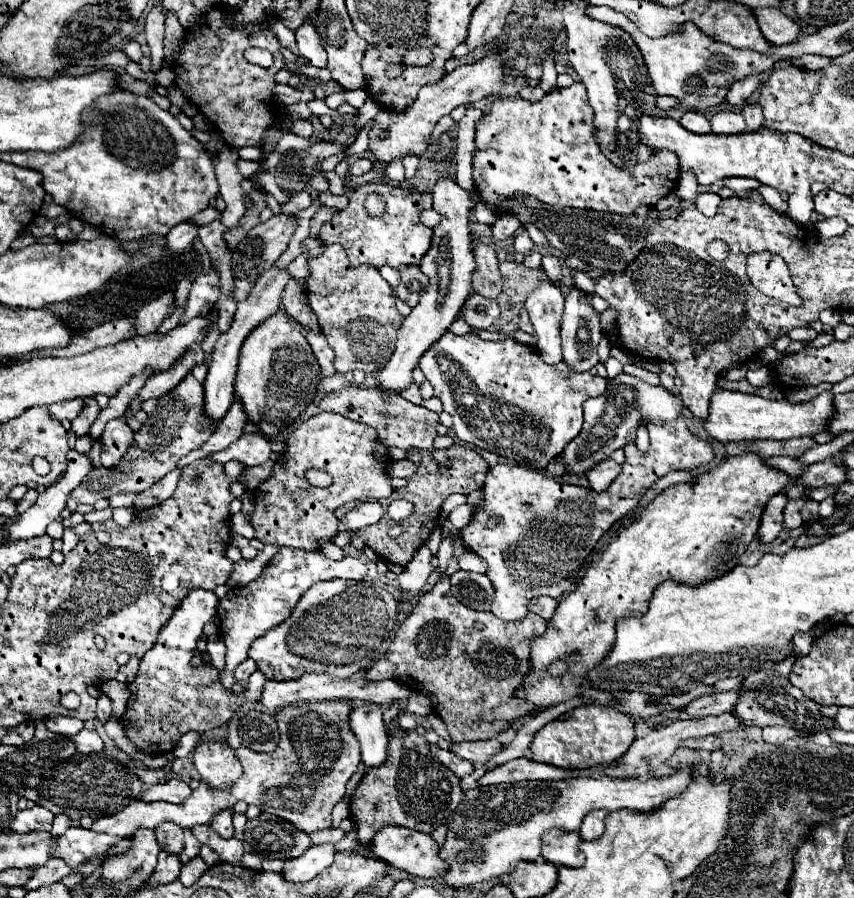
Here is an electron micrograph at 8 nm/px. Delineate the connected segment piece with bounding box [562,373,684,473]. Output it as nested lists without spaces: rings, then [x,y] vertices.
[[[620,373],[616,379],[608,381],[608,389],[604,395],[584,401],[584,427],[580,435],[572,439],[572,443],[568,443],[568,447],[562,453],[568,471],[584,473],[590,467],[594,467],[598,461],[608,459],[612,451],[628,443],[634,443],[640,417],[644,417],[646,421],[648,419],[670,421],[670,419],[678,419],[682,409],[684,405],[678,395],[666,391],[664,387],[652,387],[638,377]]]

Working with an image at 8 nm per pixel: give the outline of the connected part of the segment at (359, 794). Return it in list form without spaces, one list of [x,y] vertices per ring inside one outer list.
[[[422,725],[412,731],[394,731],[388,741],[388,759],[384,761],[384,767],[372,767],[372,771],[366,771],[358,783],[350,803],[350,819],[358,827],[362,847],[368,847],[376,831],[386,825],[432,833],[436,827],[446,823],[448,815],[460,803],[464,795],[460,779],[430,753],[424,731],[426,729]]]

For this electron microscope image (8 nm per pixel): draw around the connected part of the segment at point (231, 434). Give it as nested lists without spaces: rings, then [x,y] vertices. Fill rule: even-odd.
[[[234,399],[232,407],[228,409],[228,415],[218,423],[216,431],[210,435],[208,443],[204,443],[202,449],[196,449],[192,453],[188,453],[184,459],[180,459],[178,469],[184,469],[186,465],[190,465],[196,459],[208,457],[210,453],[216,451],[224,451],[228,445],[232,445],[240,435],[242,435],[242,427],[248,423],[248,415],[244,415],[244,407],[240,403],[240,399]]]

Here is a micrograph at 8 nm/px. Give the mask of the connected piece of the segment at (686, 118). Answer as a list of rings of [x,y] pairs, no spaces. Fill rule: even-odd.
[[[686,111],[686,113],[682,115],[680,123],[684,125],[684,129],[688,129],[688,131],[692,131],[692,133],[706,135],[706,133],[712,131],[712,129],[710,129],[710,121],[708,121],[704,115],[694,113],[694,111]]]

